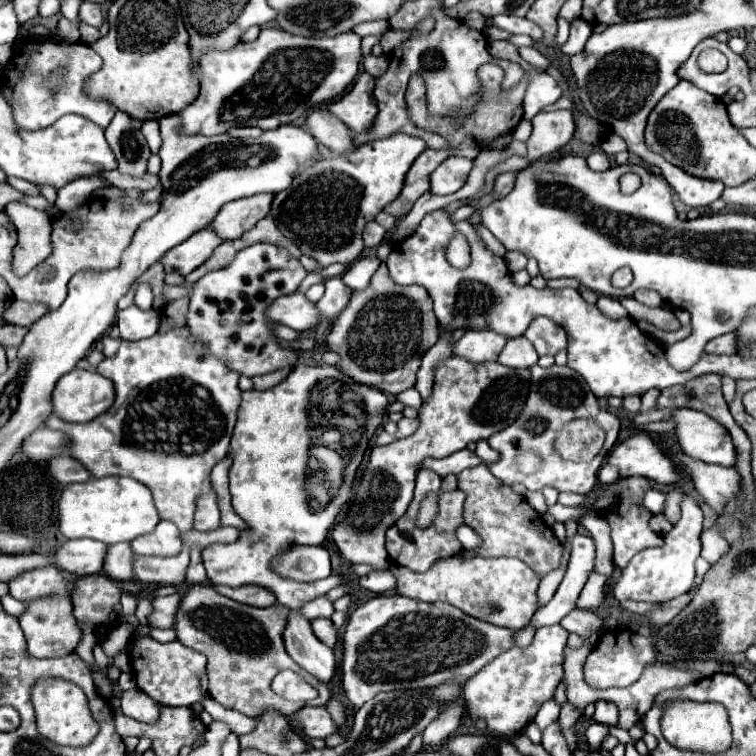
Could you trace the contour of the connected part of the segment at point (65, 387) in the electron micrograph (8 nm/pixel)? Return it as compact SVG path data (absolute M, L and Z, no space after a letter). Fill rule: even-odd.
M74 369L64 375L52 393L54 415L70 423L86 423L100 417L114 403L114 383L98 371Z

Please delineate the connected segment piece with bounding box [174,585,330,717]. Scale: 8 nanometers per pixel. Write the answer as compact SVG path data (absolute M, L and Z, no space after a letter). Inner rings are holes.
M194 585L182 597L174 629L182 645L196 649L208 657L208 693L222 707L236 709L248 717L258 717L266 709L276 709L284 715L292 715L308 705L326 705L330 699L330 689L310 673L304 675L304 669L300 669L286 653L282 629L286 627L288 613L290 609L282 609L282 605L258 609L236 603L216 593L212 585ZM284 669L300 673L310 685L318 689L318 697L306 703L290 703L274 695L274 691L270 689L270 681L276 677L276 673Z

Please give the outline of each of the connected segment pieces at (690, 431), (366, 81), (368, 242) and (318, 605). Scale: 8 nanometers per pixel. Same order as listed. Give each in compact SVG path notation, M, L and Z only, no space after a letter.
M680 409L672 415L676 421L676 437L682 451L698 461L722 467L736 465L736 449L724 425L702 411Z
M368 71L358 75L358 83L340 99L334 101L328 109L344 121L354 133L364 133L374 125L374 117L378 115L378 105L374 101L374 77Z
M370 221L370 223L366 225L366 229L364 229L364 245L366 245L366 247L376 247L376 245L380 245L384 239L386 239L384 227L380 227L376 221Z
M318 597L318 599L312 599L308 601L306 605L302 605L300 613L306 617L306 619L316 619L316 617L332 617L334 613L334 605L328 597Z

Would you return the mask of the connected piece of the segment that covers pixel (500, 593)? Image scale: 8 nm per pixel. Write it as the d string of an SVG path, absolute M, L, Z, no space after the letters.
M448 557L444 561L438 561L438 565L434 565L426 573L416 573L392 563L390 571L398 579L400 595L428 603L446 601L476 619L490 621L500 627L522 629L530 623L530 617L538 609L536 589L540 577L516 557L474 557L470 561Z

